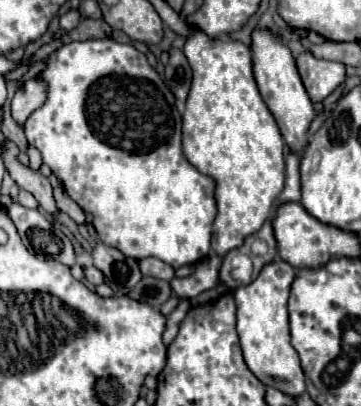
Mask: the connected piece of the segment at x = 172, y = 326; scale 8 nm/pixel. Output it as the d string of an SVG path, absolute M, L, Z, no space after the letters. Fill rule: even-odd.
M181 299L179 305L177 305L177 309L167 317L167 325L165 325L165 333L163 333L163 341L165 341L167 345L175 339L175 335L177 335L177 331L179 331L179 323L181 323L183 317L187 315L189 307L191 307L191 301Z

